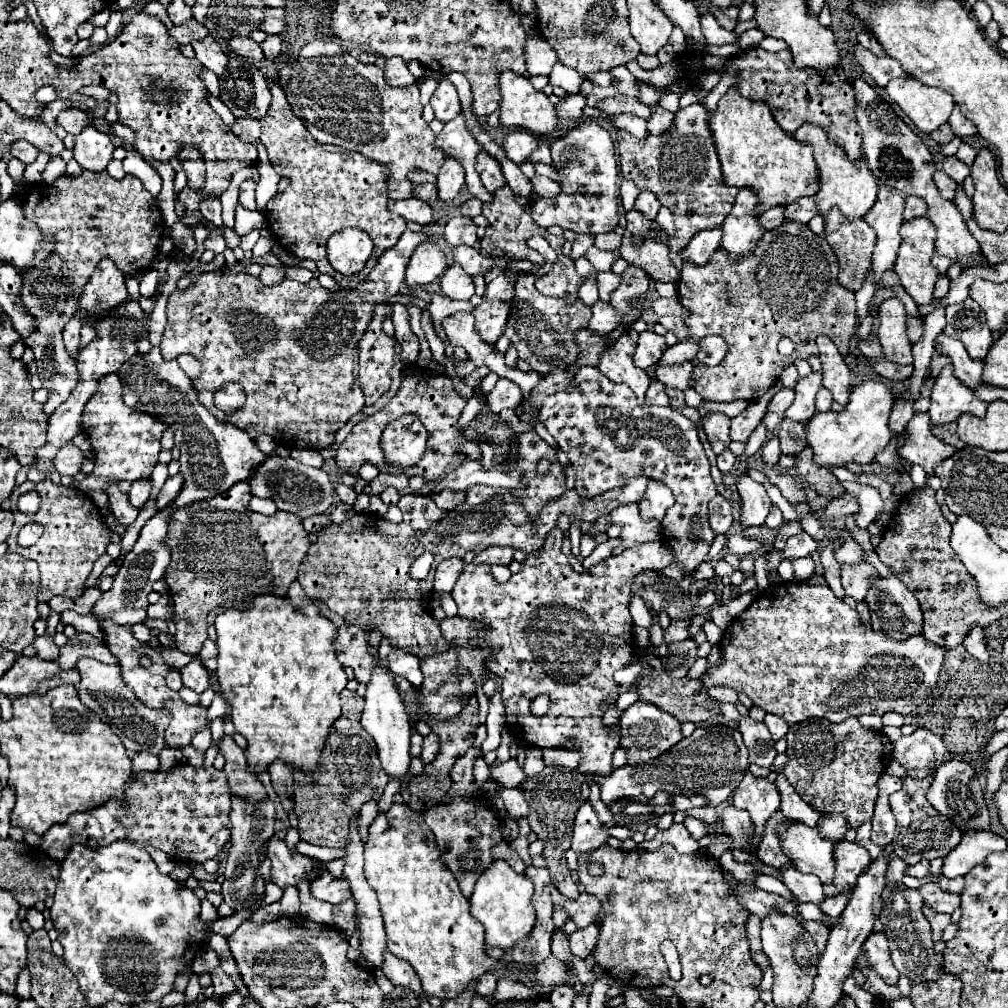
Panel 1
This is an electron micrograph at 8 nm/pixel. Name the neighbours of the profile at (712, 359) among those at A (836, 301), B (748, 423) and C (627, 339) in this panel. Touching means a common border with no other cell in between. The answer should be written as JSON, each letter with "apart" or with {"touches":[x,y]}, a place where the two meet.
{"A":{"touches":[723,357]},"B":"apart","C":"apart"}

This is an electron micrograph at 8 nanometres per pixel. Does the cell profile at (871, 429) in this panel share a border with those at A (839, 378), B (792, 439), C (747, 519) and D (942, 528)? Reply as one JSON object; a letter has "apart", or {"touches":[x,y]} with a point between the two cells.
{"A":{"touches":[849,396]},"B":{"touches":[805,435]},"C":"apart","D":"apart"}

